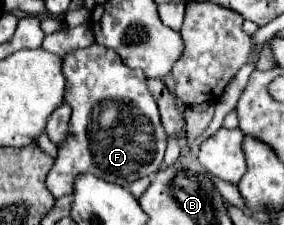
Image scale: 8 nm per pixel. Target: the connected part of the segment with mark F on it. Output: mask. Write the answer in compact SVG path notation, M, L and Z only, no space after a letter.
M91 44L85 50L75 50L63 60L63 74L67 78L67 102L73 108L71 122L69 122L69 136L59 146L59 156L53 168L47 174L47 188L55 198L73 192L73 180L81 174L93 174L113 184L127 186L143 176L151 176L159 170L165 154L167 134L159 120L157 104L147 92L147 78L141 70L133 70L125 66L117 52L103 48L99 44Z

